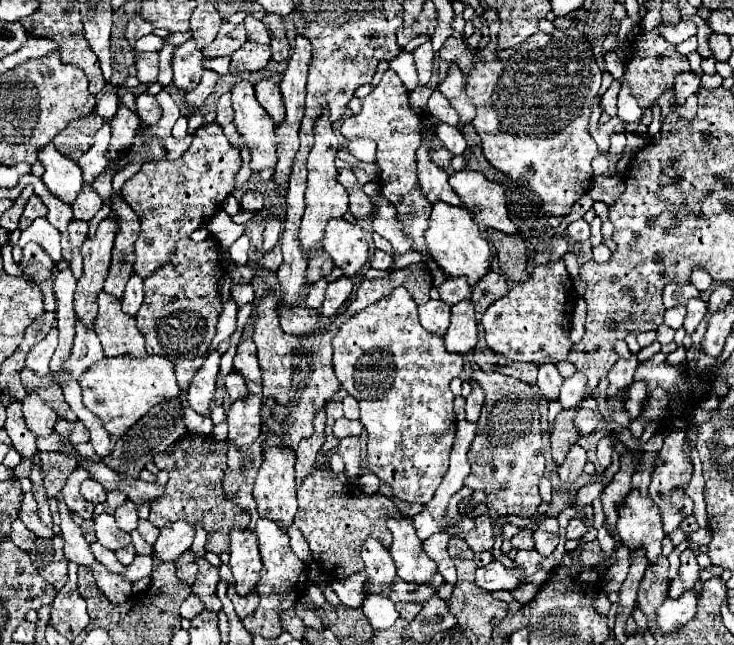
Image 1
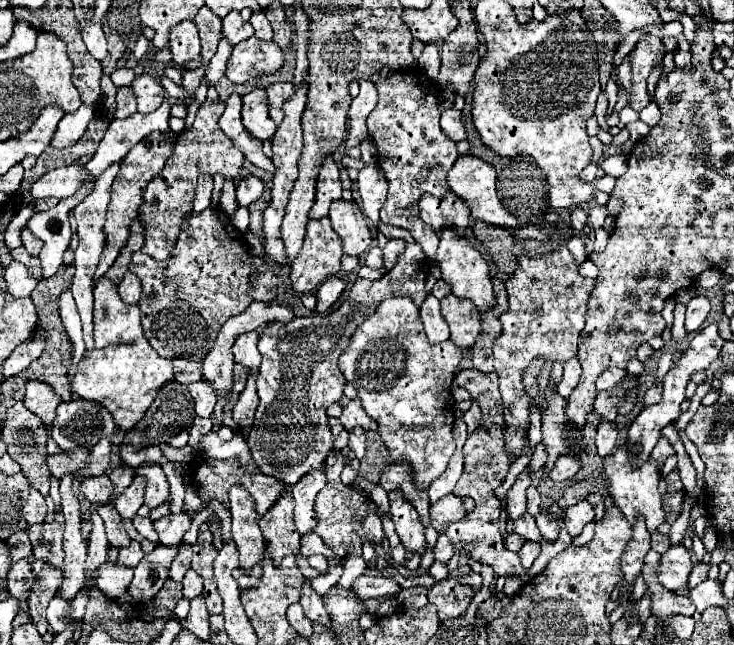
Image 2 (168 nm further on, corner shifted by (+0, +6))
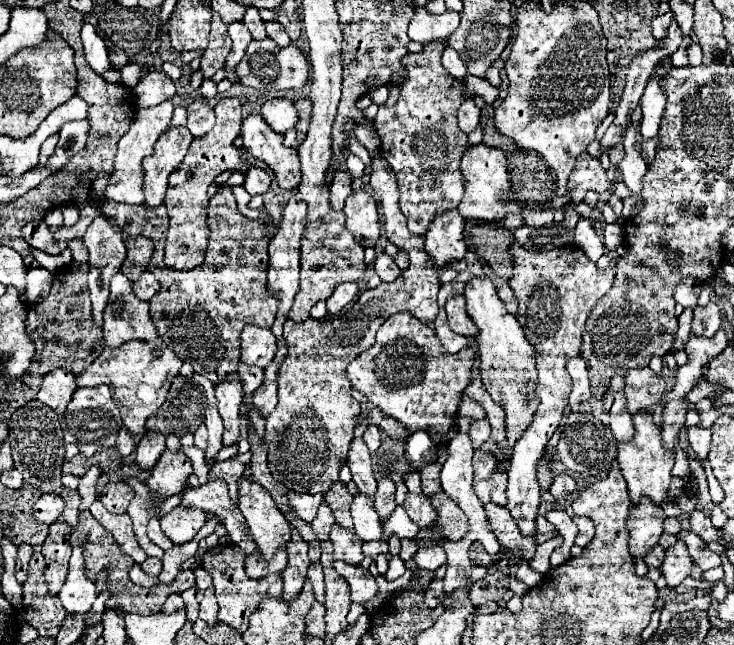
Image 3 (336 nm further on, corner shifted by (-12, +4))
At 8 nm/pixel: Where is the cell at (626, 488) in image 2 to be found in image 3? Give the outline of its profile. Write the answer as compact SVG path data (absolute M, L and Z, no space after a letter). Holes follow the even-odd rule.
M636 412L634 416L636 432L628 444L618 446L618 466L622 468L622 474L628 484L630 500L636 504L642 496L648 496L652 502L662 502L666 498L668 486L670 486L670 470L674 466L674 452L666 450L662 444L660 428L656 428L650 412Z

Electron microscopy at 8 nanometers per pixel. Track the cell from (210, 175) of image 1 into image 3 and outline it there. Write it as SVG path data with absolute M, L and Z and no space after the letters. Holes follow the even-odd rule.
M222 98L214 106L216 124L204 138L194 138L188 154L180 162L180 166L168 178L168 192L164 198L164 206L168 208L168 232L166 232L166 266L174 270L192 270L204 262L204 254L208 248L210 228L206 222L206 206L208 196L206 190L214 182L214 178L226 170L240 168L240 150L236 148L236 138L240 134L242 124L242 108L236 98Z

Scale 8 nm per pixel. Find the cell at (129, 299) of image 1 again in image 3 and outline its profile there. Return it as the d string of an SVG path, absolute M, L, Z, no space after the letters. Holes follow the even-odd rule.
M142 272L142 276L134 282L134 294L140 298L140 300L150 300L156 292L160 290L160 284L158 280L154 278L152 272Z

